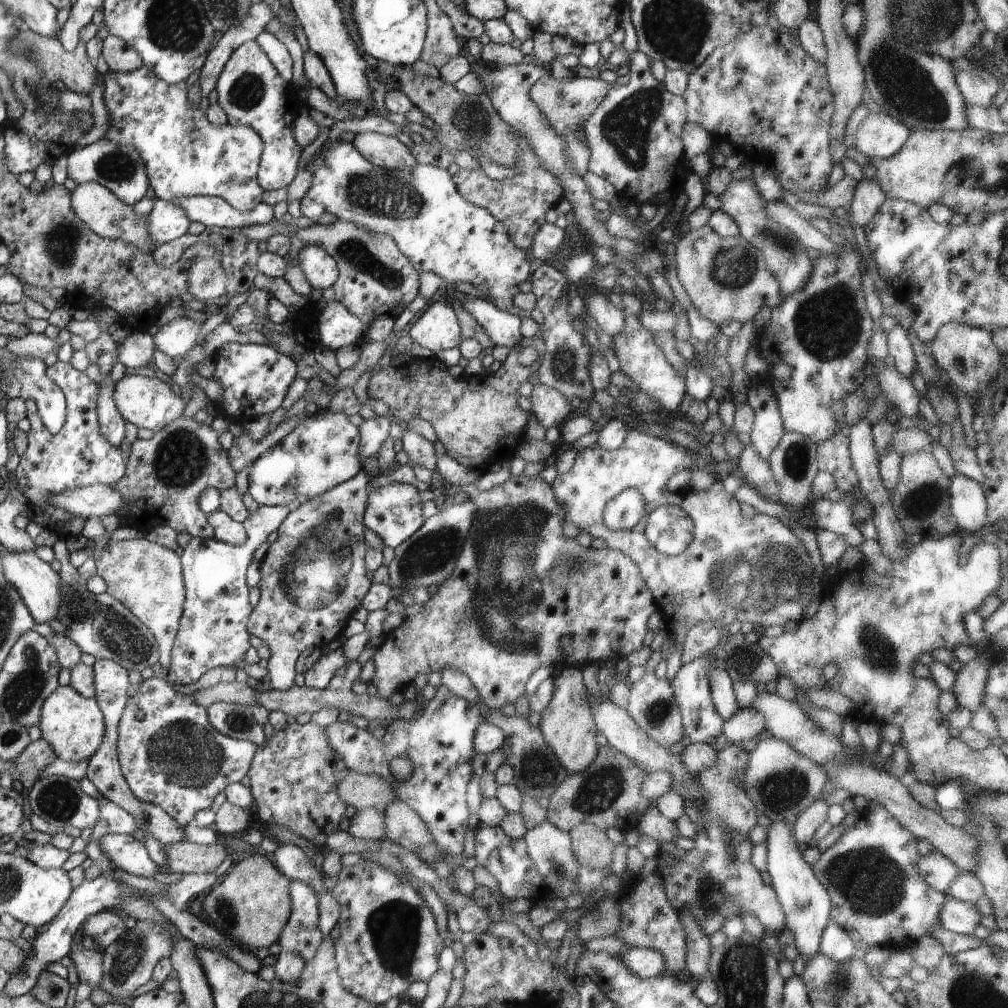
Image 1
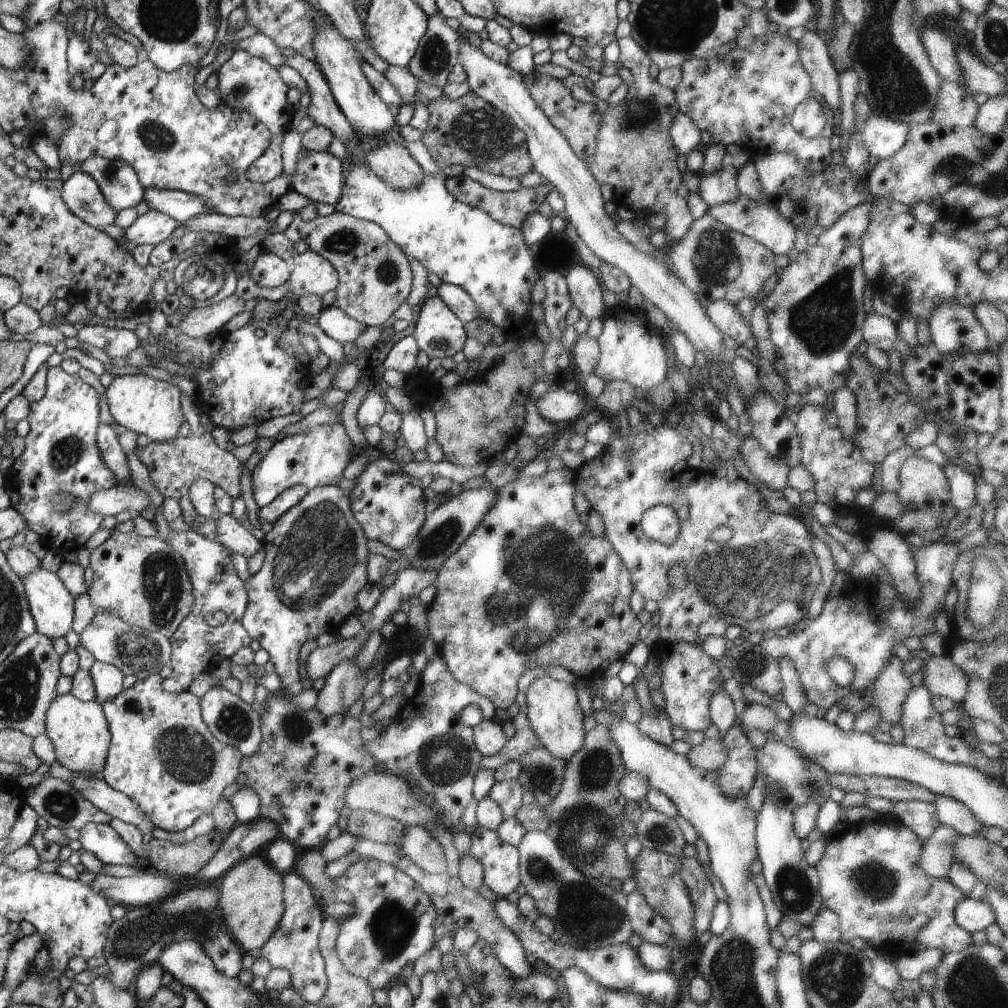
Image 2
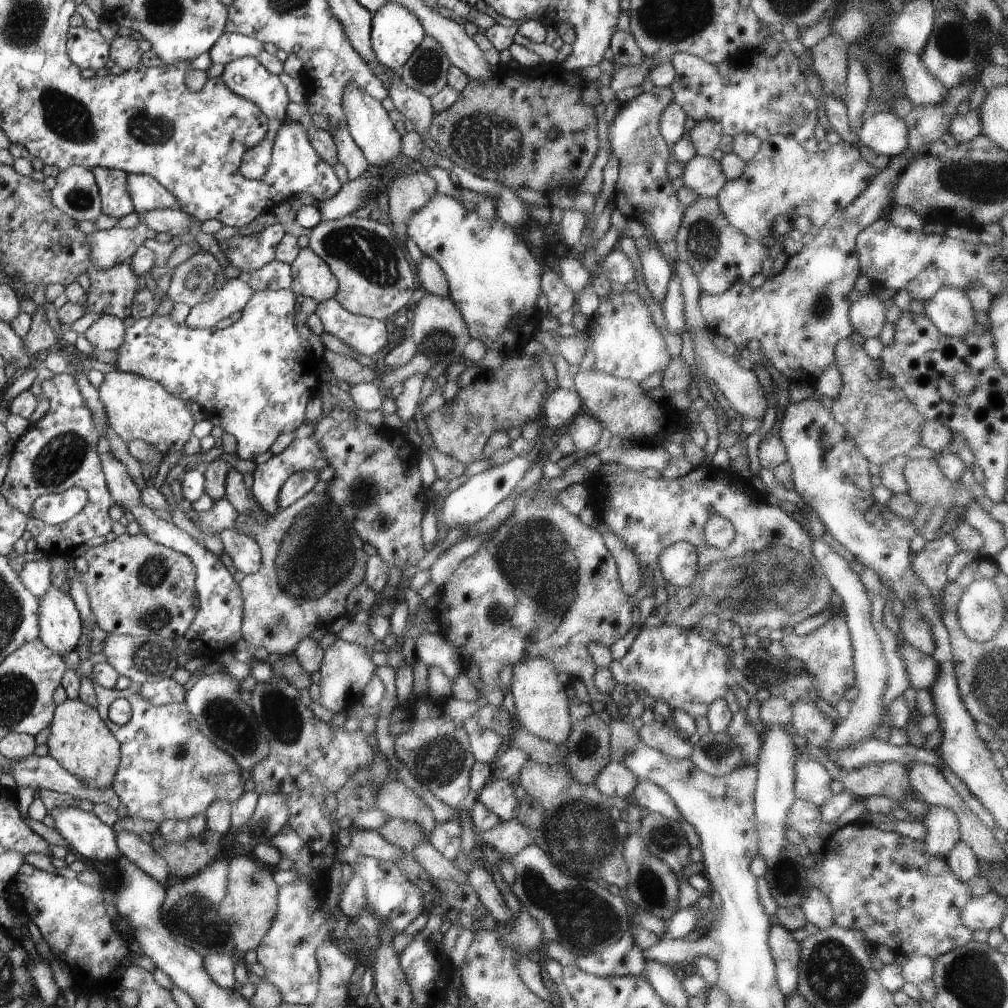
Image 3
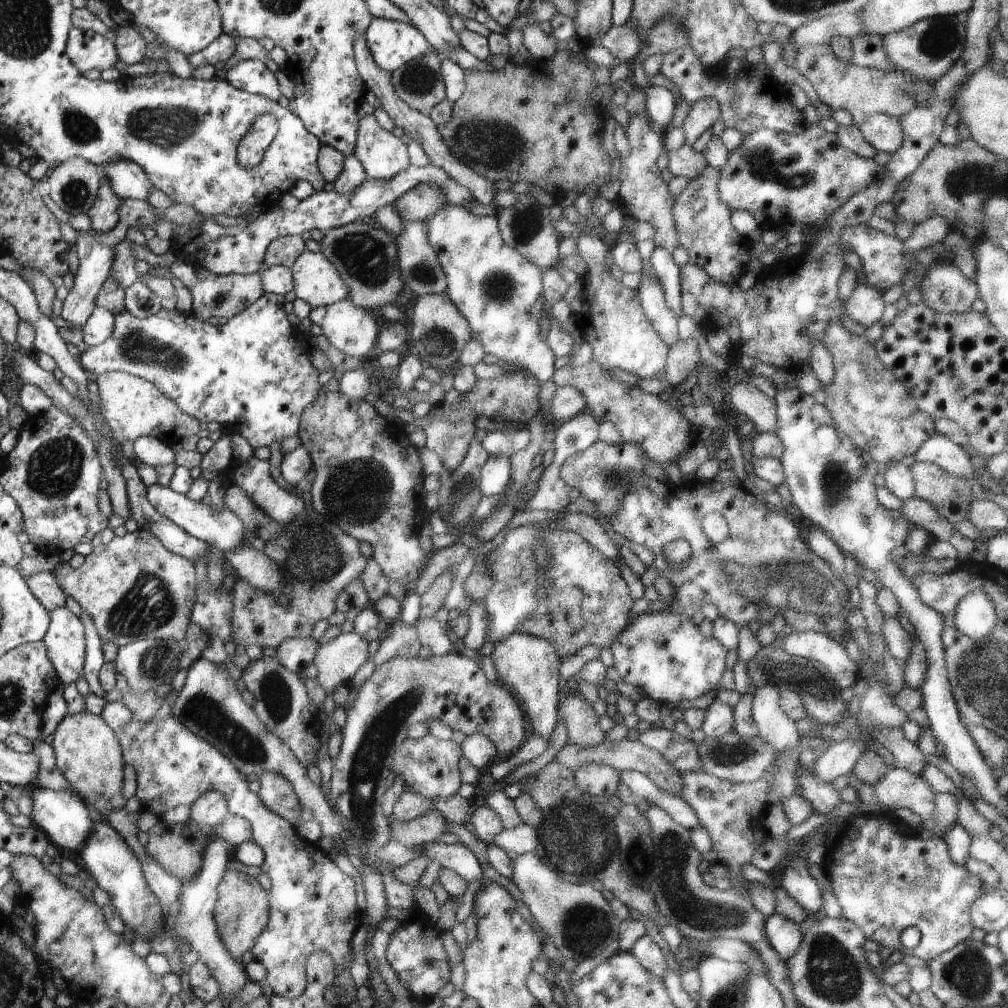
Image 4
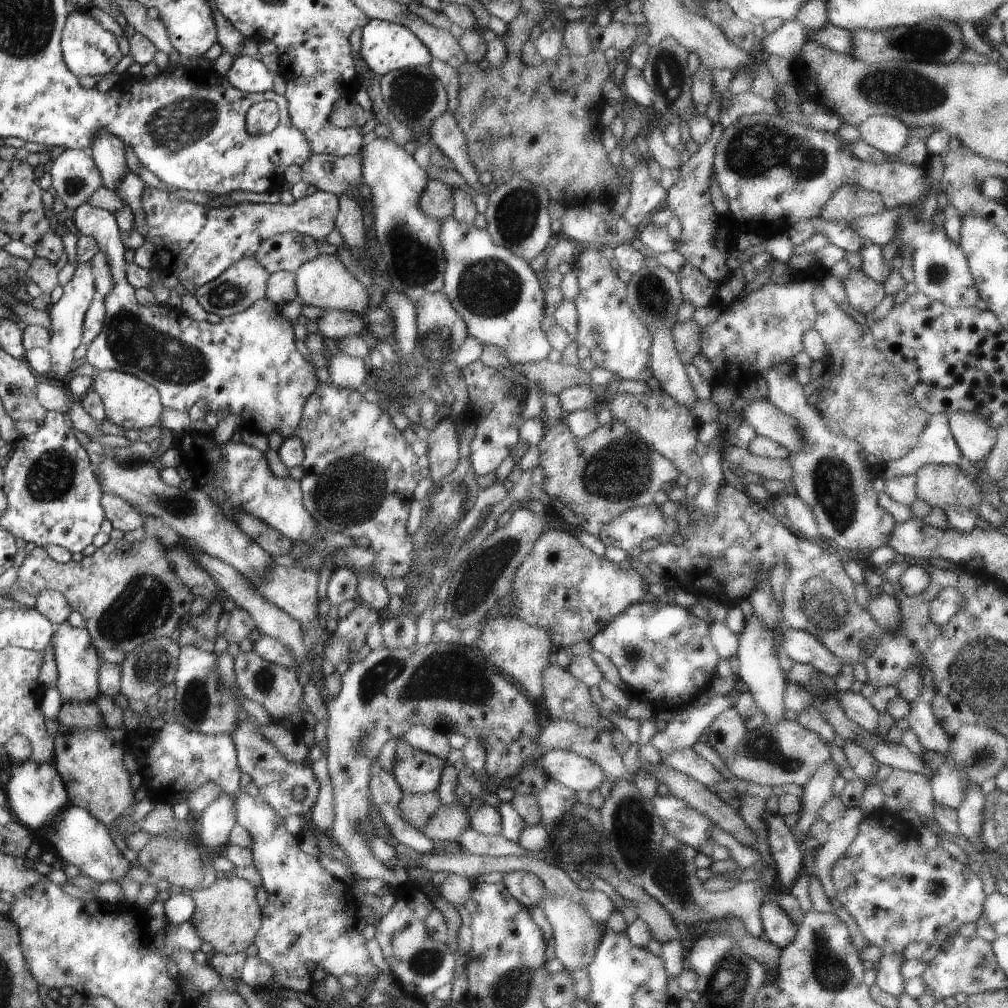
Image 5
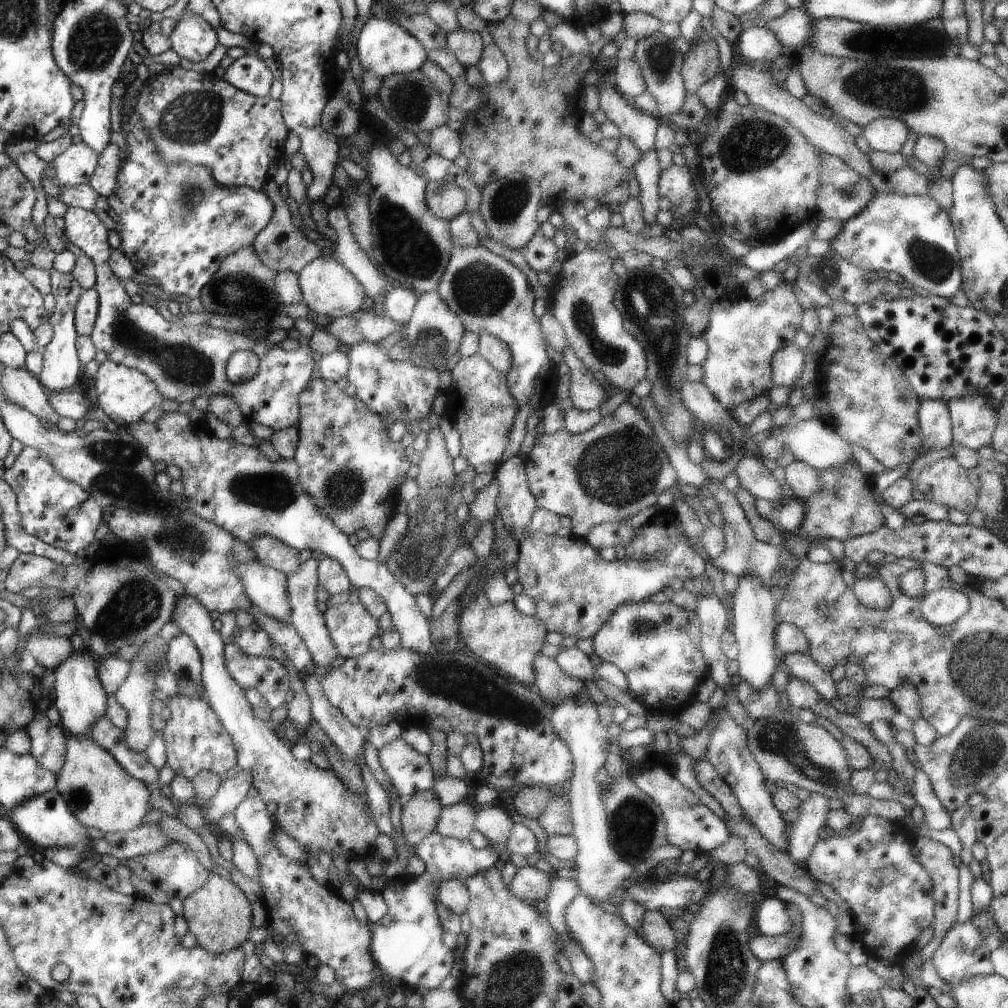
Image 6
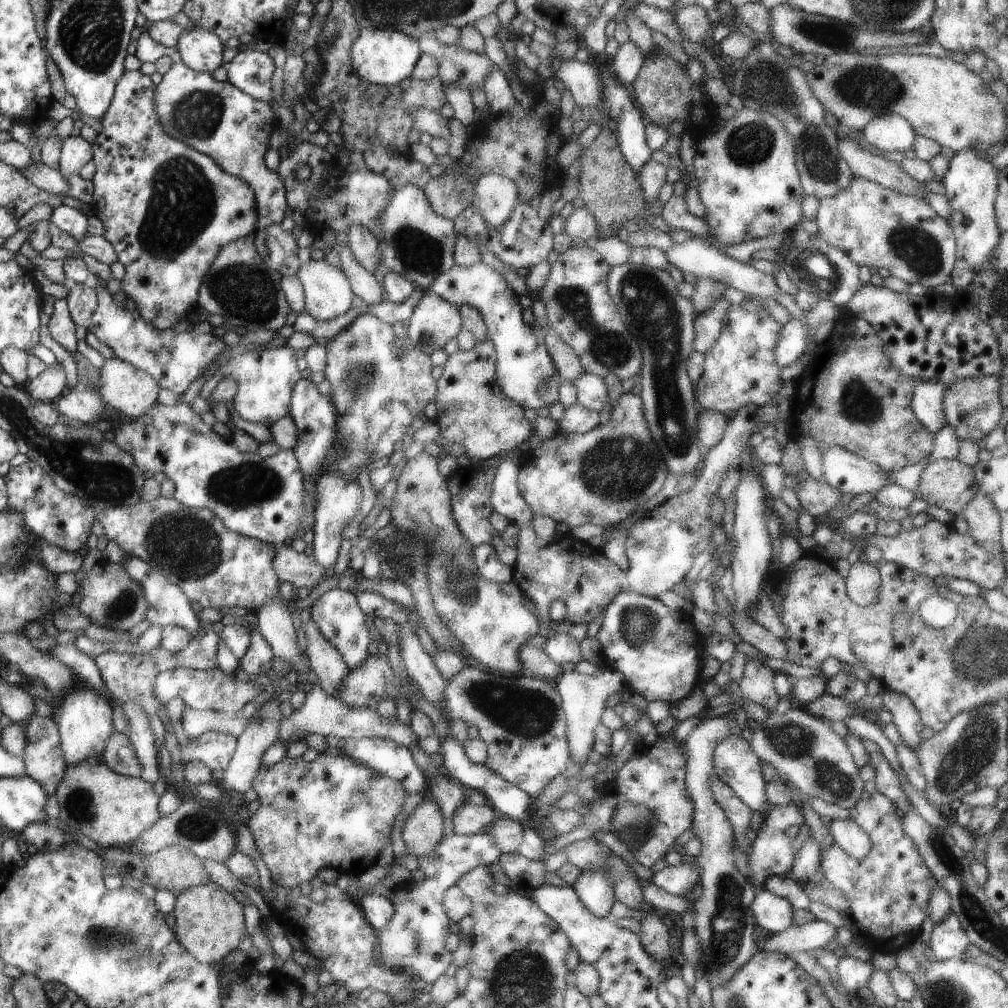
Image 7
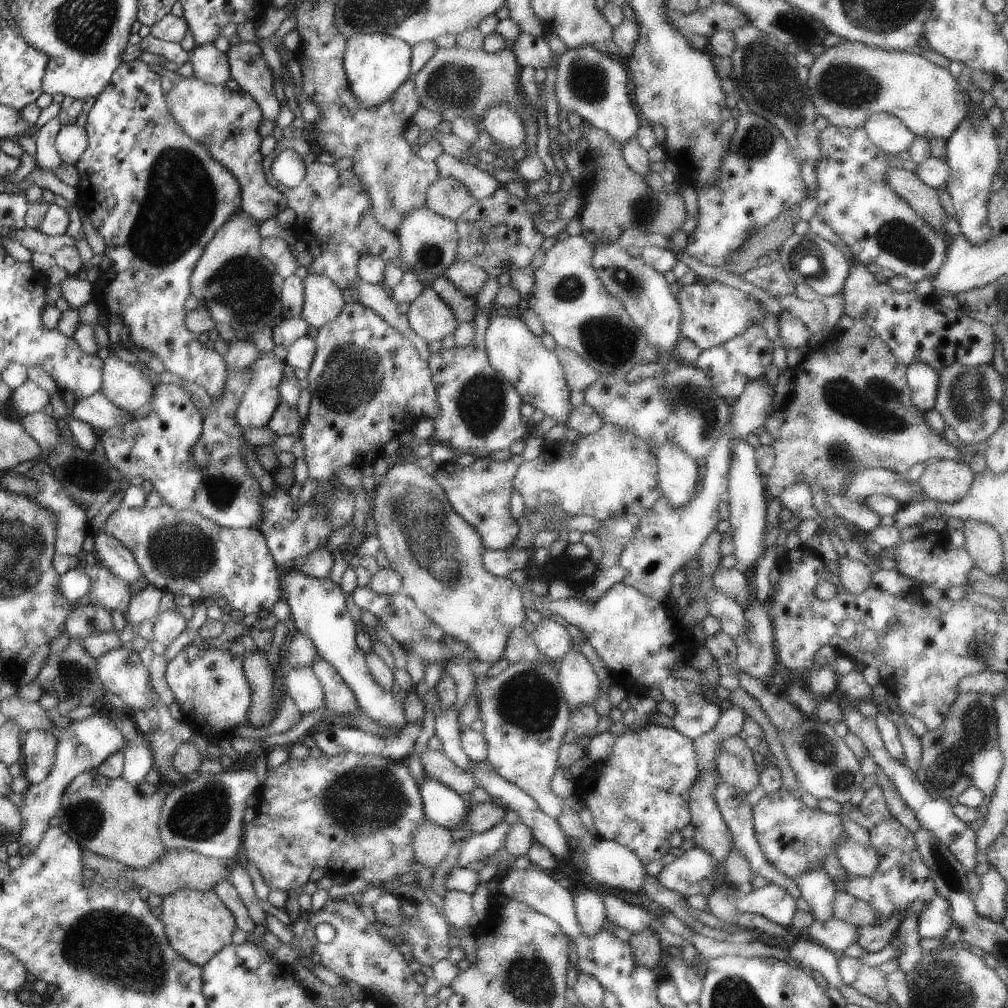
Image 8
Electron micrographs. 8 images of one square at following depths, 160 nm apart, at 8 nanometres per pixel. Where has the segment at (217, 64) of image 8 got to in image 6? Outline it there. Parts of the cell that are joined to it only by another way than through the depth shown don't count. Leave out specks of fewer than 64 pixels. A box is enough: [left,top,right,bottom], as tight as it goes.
[170,10,218,62]

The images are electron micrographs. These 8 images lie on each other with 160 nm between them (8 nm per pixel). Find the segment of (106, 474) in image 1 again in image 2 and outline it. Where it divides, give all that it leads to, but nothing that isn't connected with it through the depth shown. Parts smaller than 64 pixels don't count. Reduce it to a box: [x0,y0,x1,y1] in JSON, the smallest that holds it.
[2,366,116,556]

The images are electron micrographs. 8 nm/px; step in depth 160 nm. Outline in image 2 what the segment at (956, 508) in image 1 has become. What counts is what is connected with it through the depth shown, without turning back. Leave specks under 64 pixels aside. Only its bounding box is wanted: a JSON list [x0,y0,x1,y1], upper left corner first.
[942,463,976,509]

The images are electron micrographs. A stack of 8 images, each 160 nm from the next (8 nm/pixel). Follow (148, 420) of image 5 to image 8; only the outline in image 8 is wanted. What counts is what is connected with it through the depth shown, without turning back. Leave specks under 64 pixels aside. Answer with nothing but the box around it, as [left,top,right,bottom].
[102,354,154,414]

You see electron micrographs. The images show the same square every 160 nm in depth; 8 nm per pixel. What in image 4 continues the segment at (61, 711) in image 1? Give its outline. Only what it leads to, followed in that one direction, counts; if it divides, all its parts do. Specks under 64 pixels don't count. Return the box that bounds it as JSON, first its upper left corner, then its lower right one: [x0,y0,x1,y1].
[52,710,126,820]

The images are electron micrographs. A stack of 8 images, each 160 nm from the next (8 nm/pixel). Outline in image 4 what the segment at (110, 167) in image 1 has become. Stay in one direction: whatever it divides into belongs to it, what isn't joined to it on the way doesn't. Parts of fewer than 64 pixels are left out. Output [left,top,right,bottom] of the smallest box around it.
[85,175,121,233]

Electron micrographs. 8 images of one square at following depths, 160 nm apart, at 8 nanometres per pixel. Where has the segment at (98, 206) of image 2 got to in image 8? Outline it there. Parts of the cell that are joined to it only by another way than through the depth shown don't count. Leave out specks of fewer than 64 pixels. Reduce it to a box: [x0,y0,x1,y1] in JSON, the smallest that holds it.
[54,121,89,166]

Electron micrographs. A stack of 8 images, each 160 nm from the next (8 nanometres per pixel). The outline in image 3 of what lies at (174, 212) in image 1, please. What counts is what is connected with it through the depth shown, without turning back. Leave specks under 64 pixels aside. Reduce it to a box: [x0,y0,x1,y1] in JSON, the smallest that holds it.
[86,223,157,270]

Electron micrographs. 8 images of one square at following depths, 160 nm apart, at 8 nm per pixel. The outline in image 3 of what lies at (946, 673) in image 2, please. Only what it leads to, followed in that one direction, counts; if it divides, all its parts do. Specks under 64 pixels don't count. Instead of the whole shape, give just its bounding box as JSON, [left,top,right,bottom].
[898,640,939,690]

